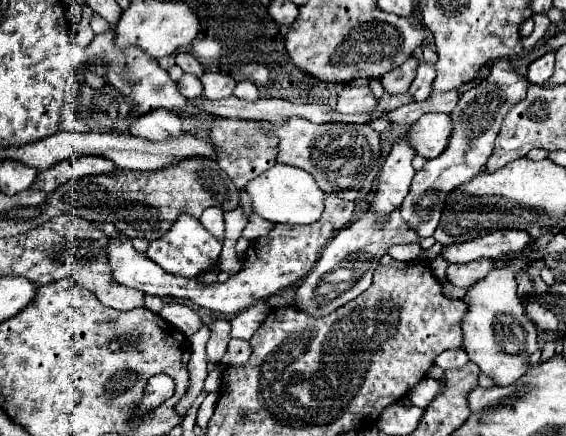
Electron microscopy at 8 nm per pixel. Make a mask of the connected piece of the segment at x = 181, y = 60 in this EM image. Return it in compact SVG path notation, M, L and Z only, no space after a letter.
M179 52L179 54L175 56L175 60L177 60L177 66L181 66L185 72L191 72L191 74L195 74L195 76L203 75L203 68L201 68L201 64L197 62L197 58L195 58L193 54L189 54L189 52Z

